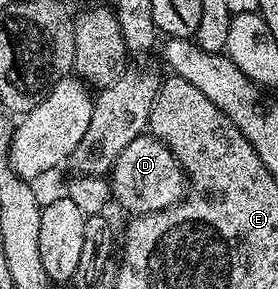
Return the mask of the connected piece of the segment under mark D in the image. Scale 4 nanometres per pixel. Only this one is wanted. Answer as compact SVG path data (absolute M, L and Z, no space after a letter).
M142 134L135 138L135 142L127 142L127 150L123 150L123 154L119 154L119 158L115 158L113 171L108 173L107 179L112 199L116 203L118 200L129 211L129 214L138 216L146 216L148 212L162 212L173 208L176 204L180 204L187 195L187 177L184 170L181 169L181 163L175 158L175 154L171 154L168 146L152 134Z

